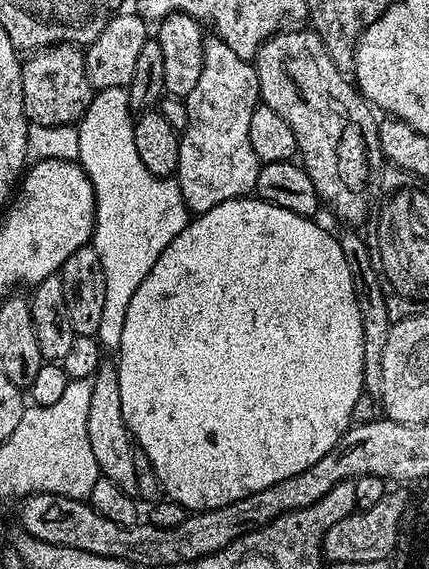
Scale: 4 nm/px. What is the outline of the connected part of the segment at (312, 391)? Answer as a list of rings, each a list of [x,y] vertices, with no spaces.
[[[257,196],[245,198],[233,198],[208,212],[191,217],[185,228],[160,252],[160,260],[152,264],[152,272],[144,276],[140,288],[132,295],[132,301],[128,304],[128,316],[124,316],[124,333],[120,335],[120,344],[116,351],[116,365],[118,367],[118,379],[120,380],[120,408],[124,412],[124,420],[127,428],[130,429],[130,436],[134,439],[137,449],[143,450],[160,480],[165,497],[186,507],[187,511],[197,512],[200,510],[211,510],[220,508],[224,504],[232,504],[244,496],[252,496],[252,492],[260,492],[272,484],[280,484],[280,480],[288,480],[288,476],[296,476],[304,472],[304,468],[312,468],[316,460],[320,460],[338,439],[350,429],[352,423],[350,413],[355,407],[356,400],[364,393],[362,384],[362,369],[364,368],[364,328],[360,316],[360,304],[356,300],[356,288],[352,280],[352,272],[348,268],[348,260],[340,248],[338,238],[330,235],[322,226],[317,226],[314,218],[305,218],[296,212],[288,212],[288,208],[276,208],[276,204],[263,202]]]

